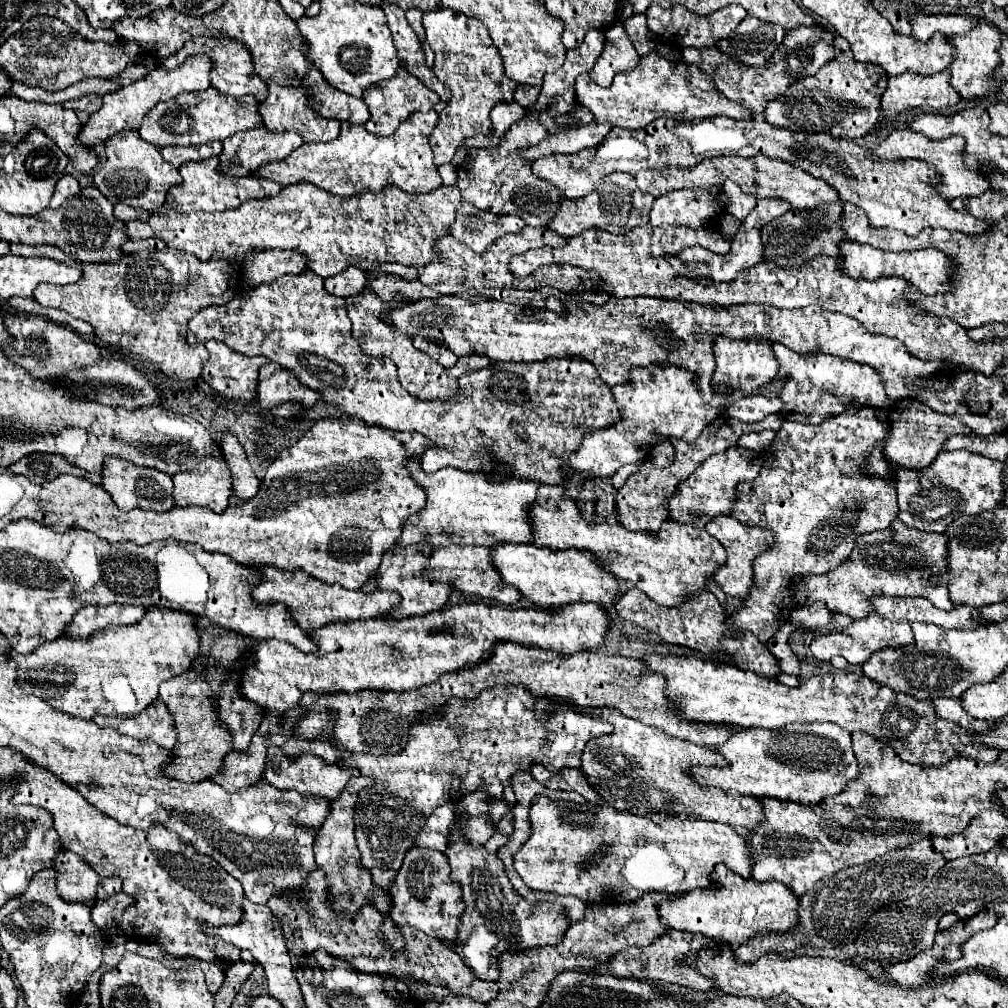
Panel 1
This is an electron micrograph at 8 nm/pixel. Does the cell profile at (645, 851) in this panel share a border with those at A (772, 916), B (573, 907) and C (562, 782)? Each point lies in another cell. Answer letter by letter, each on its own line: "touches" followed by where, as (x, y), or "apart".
A: touches (718, 880)
B: touches (582, 901)
C: touches (594, 804)

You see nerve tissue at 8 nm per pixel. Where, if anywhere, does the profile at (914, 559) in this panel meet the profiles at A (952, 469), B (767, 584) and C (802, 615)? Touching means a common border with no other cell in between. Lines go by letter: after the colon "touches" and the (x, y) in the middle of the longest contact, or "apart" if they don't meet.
A: touches (917, 529)
B: touches (841, 562)
C: touches (819, 601)

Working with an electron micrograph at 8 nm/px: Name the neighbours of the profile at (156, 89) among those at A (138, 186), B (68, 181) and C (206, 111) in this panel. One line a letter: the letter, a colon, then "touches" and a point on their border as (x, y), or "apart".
A: touches (120, 131)
B: apart
C: touches (170, 99)

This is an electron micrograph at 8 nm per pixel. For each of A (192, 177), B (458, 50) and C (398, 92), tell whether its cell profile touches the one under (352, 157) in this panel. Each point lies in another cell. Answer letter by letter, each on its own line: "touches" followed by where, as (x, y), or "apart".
A: touches (267, 179)
B: touches (429, 142)
C: touches (397, 126)

